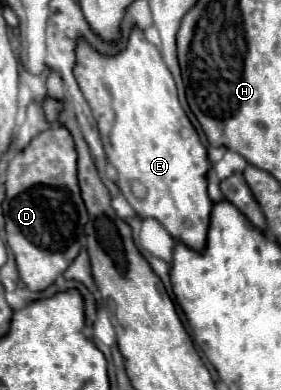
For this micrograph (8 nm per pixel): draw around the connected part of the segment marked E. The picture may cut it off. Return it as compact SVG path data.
M132 28L126 50L116 56L100 54L84 38L78 38L74 78L92 108L108 162L118 170L118 188L124 194L124 199L112 201L118 217L126 219L138 215L140 218L156 218L174 240L184 242L192 250L202 250L206 244L212 210L212 200L208 198L206 184L206 172L210 168L210 162L206 156L206 148L196 134L196 128L190 124L186 112L178 102L174 78L164 66L160 50L144 38L140 28Z

